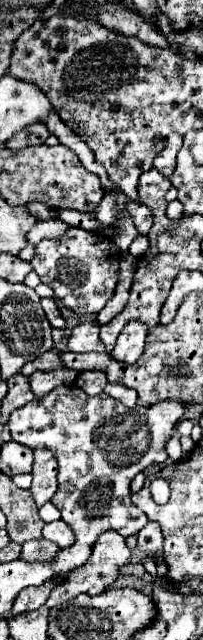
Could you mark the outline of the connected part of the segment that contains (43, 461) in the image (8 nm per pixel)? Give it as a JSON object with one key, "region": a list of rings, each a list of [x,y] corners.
{"region":[[[39,450],[35,452],[35,462],[33,462],[33,484],[31,484],[31,494],[33,502],[37,508],[41,508],[45,502],[51,500],[51,496],[57,490],[57,462],[53,454]]]}

